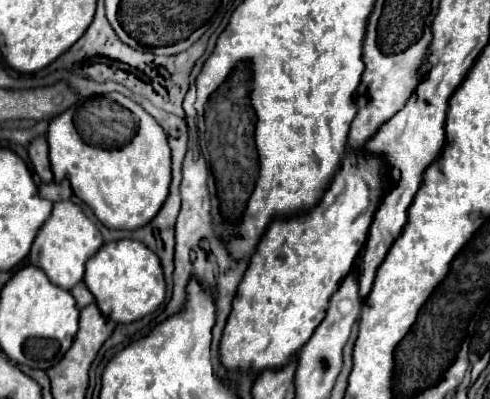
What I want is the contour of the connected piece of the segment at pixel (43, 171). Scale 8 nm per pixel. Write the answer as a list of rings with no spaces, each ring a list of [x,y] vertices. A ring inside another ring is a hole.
[[[43,137],[33,139],[27,151],[29,151],[29,159],[31,159],[31,165],[33,165],[35,173],[41,177],[43,183],[51,183],[53,181],[53,173],[51,173],[51,167],[49,167],[47,139],[43,139]]]

